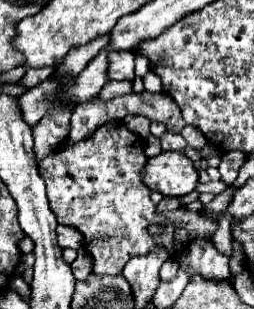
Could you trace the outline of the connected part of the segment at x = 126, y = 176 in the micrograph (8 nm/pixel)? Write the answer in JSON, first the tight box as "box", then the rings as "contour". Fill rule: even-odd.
{"box":[40,121,226,277],"contour":[[[108,121],[104,123],[104,127],[98,127],[90,139],[68,145],[52,153],[44,161],[40,161],[40,175],[46,183],[46,195],[52,205],[52,211],[56,211],[58,223],[68,225],[82,233],[88,253],[92,257],[92,273],[100,277],[120,275],[128,259],[132,259],[132,255],[148,255],[148,251],[154,251],[160,245],[168,247],[168,251],[174,253],[174,231],[176,229],[186,229],[188,241],[194,241],[194,239],[210,241],[212,235],[216,233],[220,217],[226,215],[226,209],[222,209],[218,217],[212,217],[212,215],[206,215],[204,211],[188,211],[186,207],[168,211],[168,213],[158,213],[156,205],[150,199],[150,189],[142,181],[142,169],[146,161],[148,159],[142,151],[140,137],[128,131],[122,121]],[[150,225],[160,225],[162,231],[156,235],[150,235],[148,233]]]}

